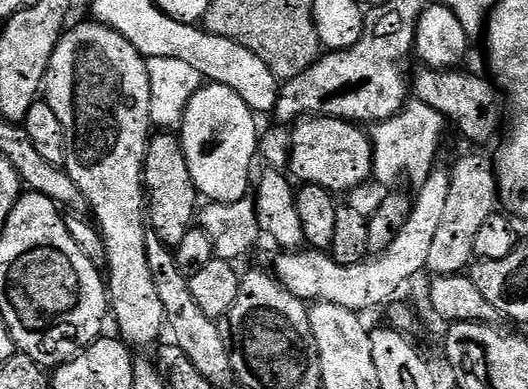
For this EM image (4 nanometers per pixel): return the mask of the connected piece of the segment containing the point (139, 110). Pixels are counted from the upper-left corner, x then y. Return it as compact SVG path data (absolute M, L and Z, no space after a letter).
M93 19L83 25L71 24L58 41L56 51L46 72L44 100L56 111L66 132L66 164L68 175L86 197L89 212L101 232L107 249L108 305L112 317L118 320L117 332L121 340L135 350L159 344L158 336L164 333L166 316L164 303L156 292L156 283L148 267L146 234L148 232L148 205L144 200L144 166L146 147L152 136L150 120L150 87L147 58L117 31Z

